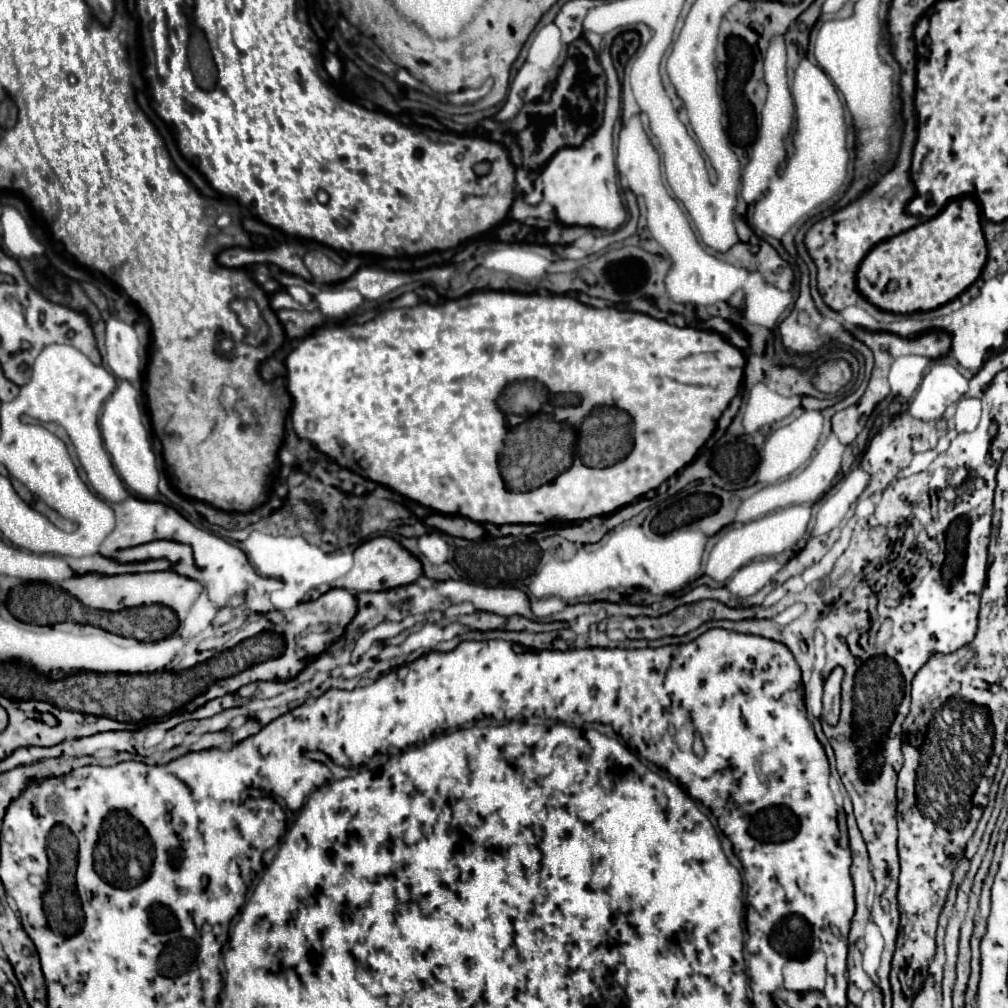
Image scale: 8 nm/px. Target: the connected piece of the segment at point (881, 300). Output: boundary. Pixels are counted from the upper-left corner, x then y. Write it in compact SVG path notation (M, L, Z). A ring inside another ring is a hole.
M966 196L956 198L938 216L874 246L866 254L866 260L862 260L862 268L858 268L858 292L884 312L908 314L934 310L960 296L978 280L986 256L988 248L980 226L978 204ZM890 280L898 282L894 292L886 290Z

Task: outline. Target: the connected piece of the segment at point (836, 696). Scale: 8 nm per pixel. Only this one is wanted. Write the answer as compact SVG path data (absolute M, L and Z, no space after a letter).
M834 668L823 685L822 718L828 723L836 724L840 716L840 684L842 684L844 670Z

